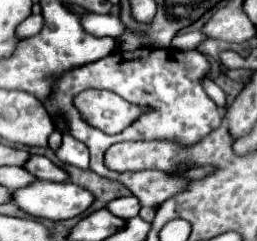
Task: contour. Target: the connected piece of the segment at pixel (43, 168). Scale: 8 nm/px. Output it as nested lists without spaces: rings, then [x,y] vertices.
[[[32,155],[30,161],[24,165],[24,169],[30,169],[30,173],[36,173],[38,179],[46,179],[46,181],[68,181],[68,173],[54,165],[48,157],[40,157],[40,155]]]

